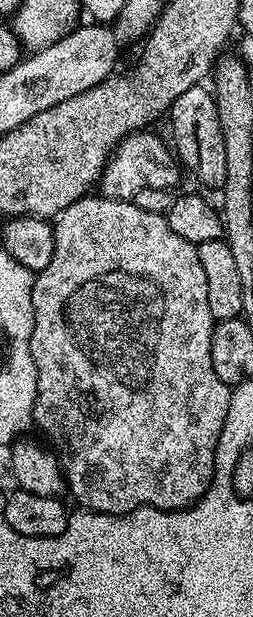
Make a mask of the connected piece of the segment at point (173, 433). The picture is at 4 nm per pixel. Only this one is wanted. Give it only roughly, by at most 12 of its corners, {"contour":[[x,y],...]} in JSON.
{"contour":[[52,221],[31,416],[82,509],[176,512],[230,385],[197,245]]}

